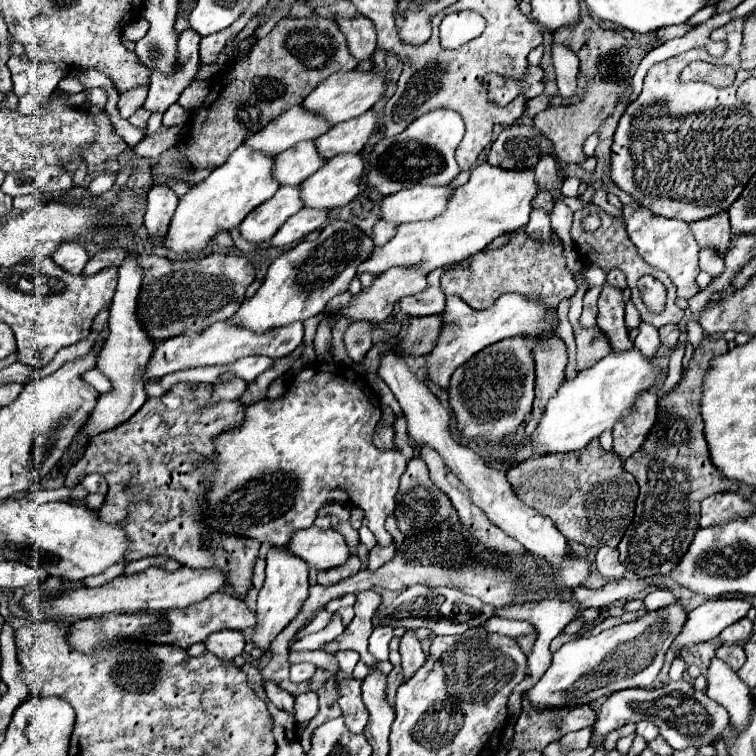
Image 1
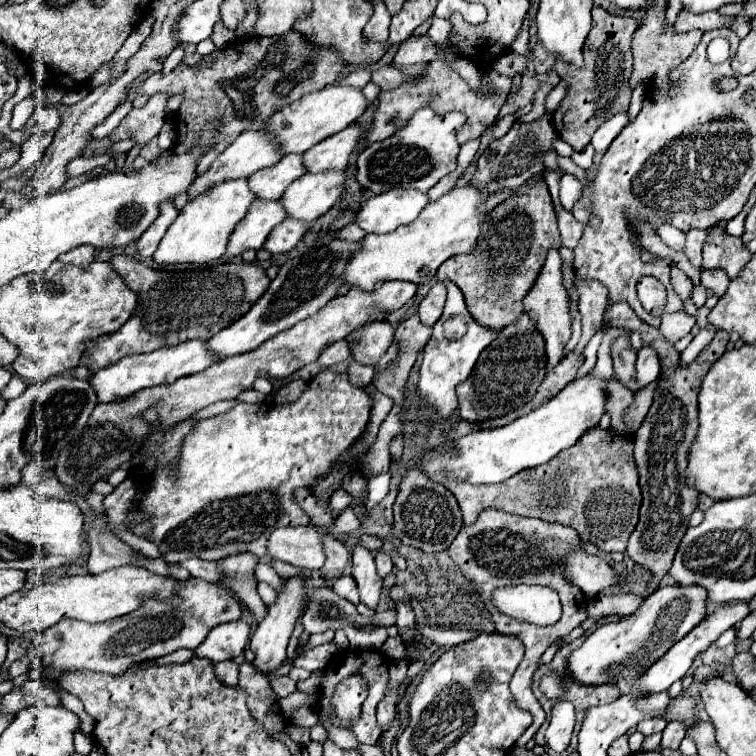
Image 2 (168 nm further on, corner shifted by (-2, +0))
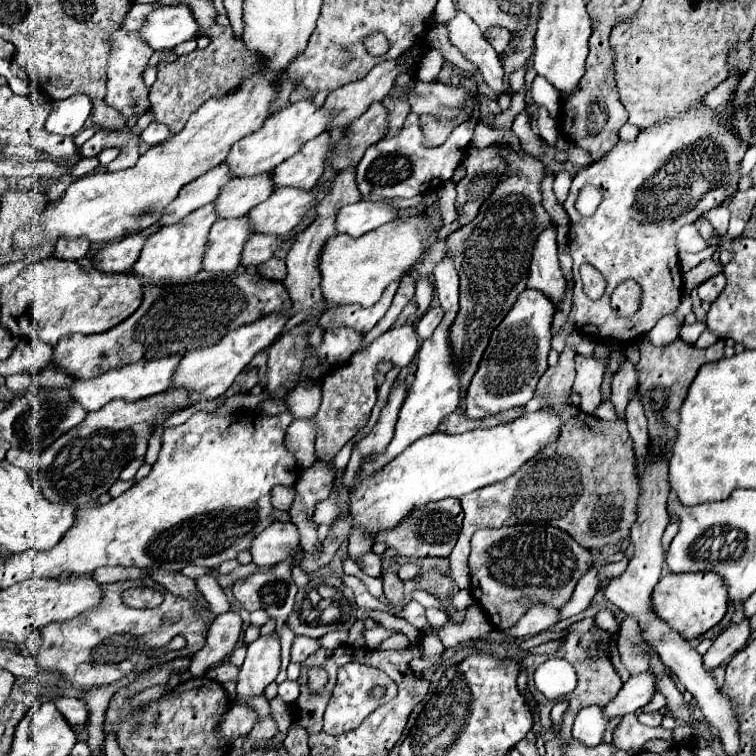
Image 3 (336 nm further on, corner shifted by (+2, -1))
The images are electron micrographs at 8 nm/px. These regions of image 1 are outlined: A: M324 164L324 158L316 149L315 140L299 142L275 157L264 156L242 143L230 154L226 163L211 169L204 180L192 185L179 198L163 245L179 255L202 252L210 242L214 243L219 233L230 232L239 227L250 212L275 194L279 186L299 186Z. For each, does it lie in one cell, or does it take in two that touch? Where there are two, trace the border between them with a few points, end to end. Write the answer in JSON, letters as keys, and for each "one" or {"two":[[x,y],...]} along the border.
{"A":{"two":[[274,157],[272,176],[279,185]]}}

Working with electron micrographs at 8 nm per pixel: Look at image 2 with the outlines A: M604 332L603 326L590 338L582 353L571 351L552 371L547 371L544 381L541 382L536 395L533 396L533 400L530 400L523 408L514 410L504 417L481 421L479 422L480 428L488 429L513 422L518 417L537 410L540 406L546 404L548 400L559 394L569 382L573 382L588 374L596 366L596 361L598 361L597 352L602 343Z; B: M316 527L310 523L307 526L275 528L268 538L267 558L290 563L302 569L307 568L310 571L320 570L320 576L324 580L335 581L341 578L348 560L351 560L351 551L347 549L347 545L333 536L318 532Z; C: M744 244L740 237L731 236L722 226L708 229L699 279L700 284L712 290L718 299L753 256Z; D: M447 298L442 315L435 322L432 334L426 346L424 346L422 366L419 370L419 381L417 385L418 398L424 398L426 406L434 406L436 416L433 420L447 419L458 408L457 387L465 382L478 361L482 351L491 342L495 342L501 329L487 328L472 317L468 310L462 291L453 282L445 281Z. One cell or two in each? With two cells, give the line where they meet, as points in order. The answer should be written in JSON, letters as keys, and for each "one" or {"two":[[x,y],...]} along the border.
{"A":{"two":[[582,353],[584,357],[583,363],[575,372],[574,379]]},"B":{"two":[[323,535],[320,539],[325,553],[325,560],[319,569]]},"C":{"two":[[701,269],[703,267],[721,268],[730,280]]},"D":"one"}

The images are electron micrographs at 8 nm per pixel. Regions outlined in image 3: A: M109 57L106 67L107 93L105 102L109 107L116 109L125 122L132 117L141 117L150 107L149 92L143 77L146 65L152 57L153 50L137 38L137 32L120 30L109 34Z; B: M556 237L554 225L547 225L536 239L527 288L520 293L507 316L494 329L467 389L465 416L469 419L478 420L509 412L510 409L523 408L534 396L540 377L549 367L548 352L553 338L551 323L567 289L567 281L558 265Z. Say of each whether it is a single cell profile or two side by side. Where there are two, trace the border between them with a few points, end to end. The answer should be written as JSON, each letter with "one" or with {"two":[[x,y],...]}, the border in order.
{"A":"one","B":{"two":[[527,288],[535,288],[543,292],[558,308]]}}

